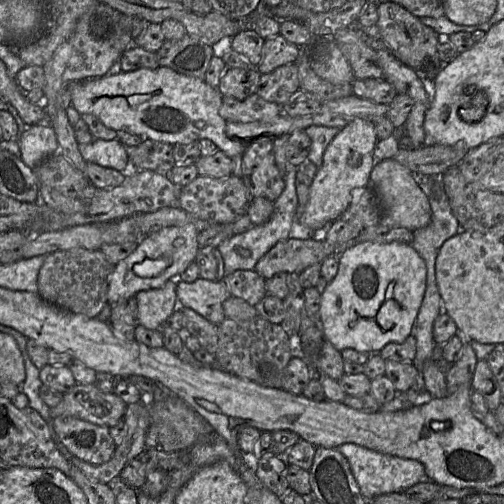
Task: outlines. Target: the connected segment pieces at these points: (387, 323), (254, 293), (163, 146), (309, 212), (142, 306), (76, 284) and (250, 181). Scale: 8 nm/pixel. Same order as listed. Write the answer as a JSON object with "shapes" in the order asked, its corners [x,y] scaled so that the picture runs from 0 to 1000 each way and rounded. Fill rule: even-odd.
{"shapes":[[[[722,480],[708,484],[700,490],[688,492],[671,508],[673,532],[665,552],[655,558],[637,581],[635,603],[635,637],[637,653],[645,667],[659,681],[659,685],[671,694],[702,692],[716,700],[754,698],[762,687],[770,681],[798,681],[808,669],[815,665],[817,651],[825,639],[825,631],[841,591],[845,575],[845,550],[847,534],[843,518],[825,500],[815,484],[776,480],[776,482],[750,482],[750,480]]],[[[506,534],[468,536],[446,550],[446,565],[460,587],[506,607],[530,585],[526,556]]],[[[286,274],[274,288],[254,290],[252,308],[274,337],[298,337],[335,349],[349,329],[343,288],[294,274]]],[[[702,236],[673,262],[649,290],[641,319],[615,371],[613,399],[593,433],[599,444],[619,456],[619,474],[645,478],[659,440],[669,437],[690,413],[702,379],[734,369],[736,339],[746,323],[740,302],[750,282],[738,240]]],[[[357,546],[343,548],[327,565],[317,571],[280,577],[268,585],[272,597],[272,643],[292,653],[308,655],[353,611],[351,562],[363,558]]],[[[117,496],[91,506],[75,544],[75,583],[117,611],[185,631],[212,605],[216,554],[228,526],[196,496]]],[[[518,270],[490,284],[482,302],[478,353],[502,393],[522,391],[544,401],[558,387],[565,359],[546,317],[540,272]]]]}

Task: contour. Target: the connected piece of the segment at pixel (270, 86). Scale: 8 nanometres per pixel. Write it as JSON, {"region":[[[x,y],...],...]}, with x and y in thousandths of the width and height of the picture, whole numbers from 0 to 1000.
{"region":[[[571,125],[518,147],[510,187],[524,198],[562,210],[595,177],[589,125]]]}

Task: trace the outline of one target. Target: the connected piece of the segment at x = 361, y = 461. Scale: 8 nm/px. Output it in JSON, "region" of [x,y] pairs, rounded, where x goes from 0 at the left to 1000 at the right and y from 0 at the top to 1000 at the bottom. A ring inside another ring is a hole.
{"region":[[[683,879],[669,891],[688,911],[714,974],[728,994],[760,980],[798,978],[815,964],[853,954],[841,923],[827,913],[760,901],[702,879]]]}

